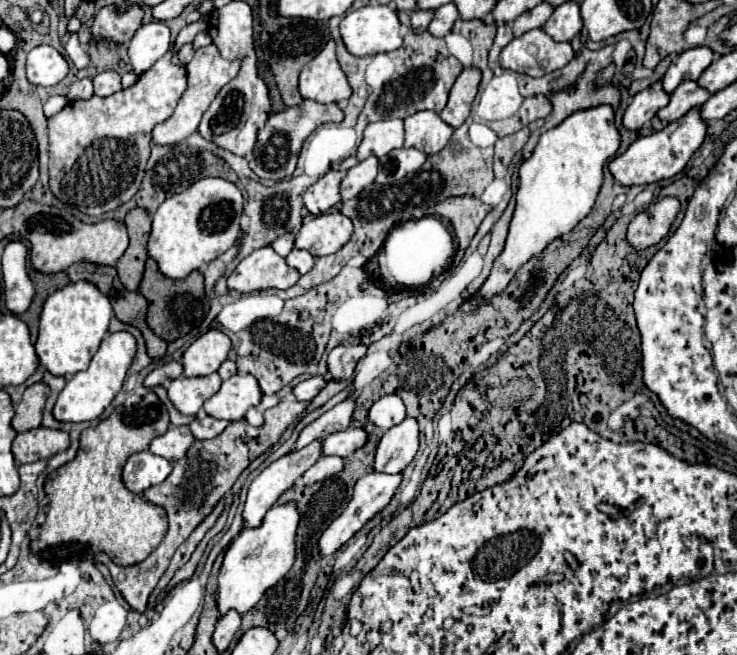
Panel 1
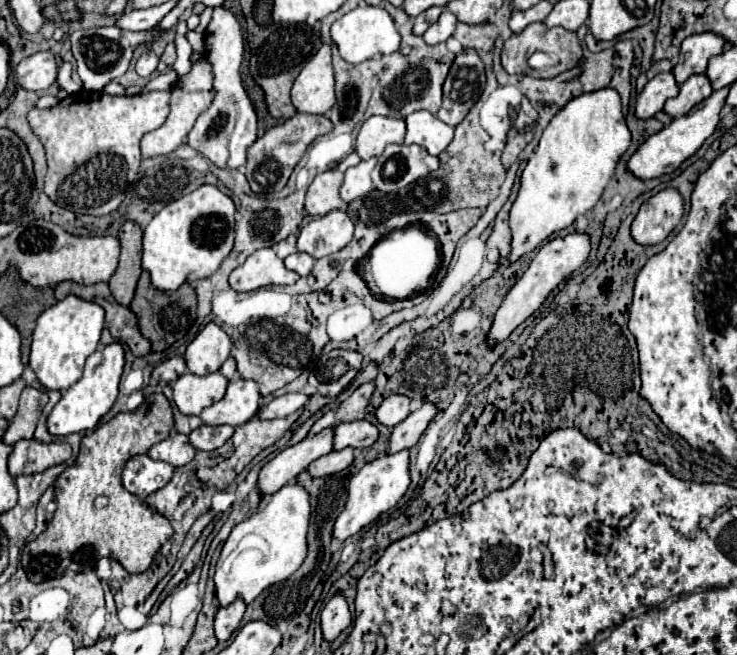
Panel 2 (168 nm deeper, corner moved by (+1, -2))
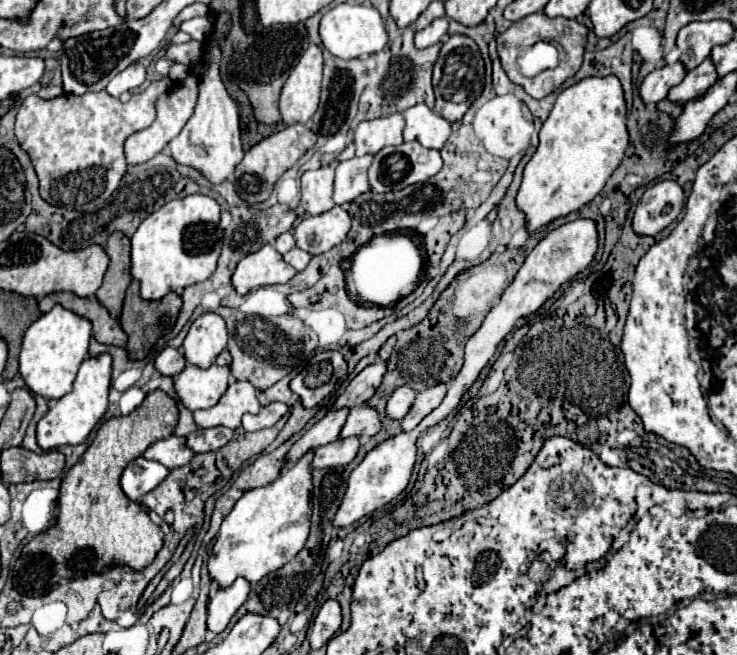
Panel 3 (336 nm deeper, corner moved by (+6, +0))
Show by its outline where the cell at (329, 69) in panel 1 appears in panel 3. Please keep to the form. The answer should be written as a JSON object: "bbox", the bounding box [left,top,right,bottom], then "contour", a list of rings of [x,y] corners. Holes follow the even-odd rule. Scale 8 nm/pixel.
{"bbox":[280,45,322,123],"contour":[[[310,45],[290,71],[280,95],[280,113],[284,123],[306,123],[318,109],[322,83],[322,51]]]}

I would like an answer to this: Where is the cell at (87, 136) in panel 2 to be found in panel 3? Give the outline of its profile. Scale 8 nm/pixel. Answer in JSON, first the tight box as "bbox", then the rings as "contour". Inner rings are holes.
{"bbox":[16,79,170,211],"contour":[[[170,79],[154,81],[142,93],[134,93],[128,103],[108,95],[106,91],[70,95],[56,99],[26,97],[16,115],[16,137],[32,159],[40,179],[40,195],[54,207],[74,211],[94,211],[120,185],[126,173],[124,141],[154,121],[156,101],[162,91],[168,91]]]}

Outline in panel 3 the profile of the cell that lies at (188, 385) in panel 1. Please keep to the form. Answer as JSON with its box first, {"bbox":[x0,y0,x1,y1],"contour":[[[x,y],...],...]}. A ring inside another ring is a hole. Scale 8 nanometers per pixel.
{"bbox":[174,363,230,409],"contour":[[[216,363],[208,369],[188,365],[174,377],[174,389],[186,409],[208,409],[216,405],[218,399],[224,395],[228,387],[228,375],[230,367],[220,367]]]}

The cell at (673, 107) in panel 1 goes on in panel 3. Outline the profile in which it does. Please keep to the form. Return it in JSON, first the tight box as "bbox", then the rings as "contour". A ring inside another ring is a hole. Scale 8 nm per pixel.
{"bbox":[668,59,718,105],"contour":[[[706,59],[696,69],[688,71],[686,77],[684,77],[684,81],[680,85],[676,85],[676,87],[672,87],[668,91],[668,99],[672,103],[684,105],[684,103],[688,103],[688,101],[704,95],[716,81],[718,81],[716,69],[714,69],[712,61]]]}

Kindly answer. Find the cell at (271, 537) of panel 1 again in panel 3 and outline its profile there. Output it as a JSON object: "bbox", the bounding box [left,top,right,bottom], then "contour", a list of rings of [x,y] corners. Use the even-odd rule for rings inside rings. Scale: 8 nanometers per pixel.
{"bbox":[208,451,312,587],"contour":[[[312,451],[300,461],[286,467],[280,477],[264,487],[244,493],[216,535],[216,545],[208,561],[210,577],[220,587],[230,587],[236,577],[258,583],[262,577],[284,567],[298,551],[302,551],[310,531],[310,493],[312,493]]]}

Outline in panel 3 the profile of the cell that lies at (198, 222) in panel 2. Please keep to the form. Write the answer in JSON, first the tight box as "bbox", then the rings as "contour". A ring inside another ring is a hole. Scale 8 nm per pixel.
{"bbox":[132,193,222,299],"contour":[[[202,193],[174,199],[150,213],[132,235],[132,277],[140,281],[142,299],[162,299],[170,291],[206,281],[216,269],[222,235],[220,205]]]}

